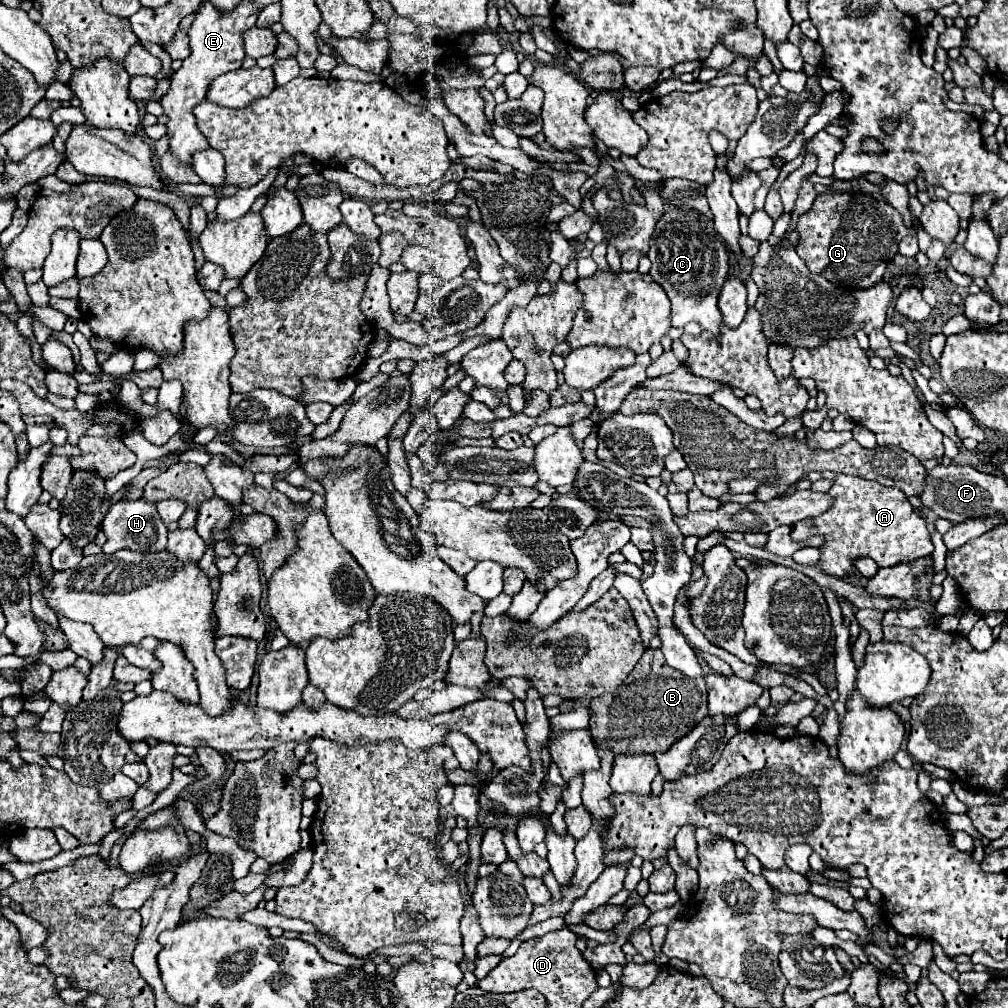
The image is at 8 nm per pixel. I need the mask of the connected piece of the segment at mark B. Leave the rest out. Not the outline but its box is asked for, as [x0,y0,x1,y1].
[589,648,707,754]

